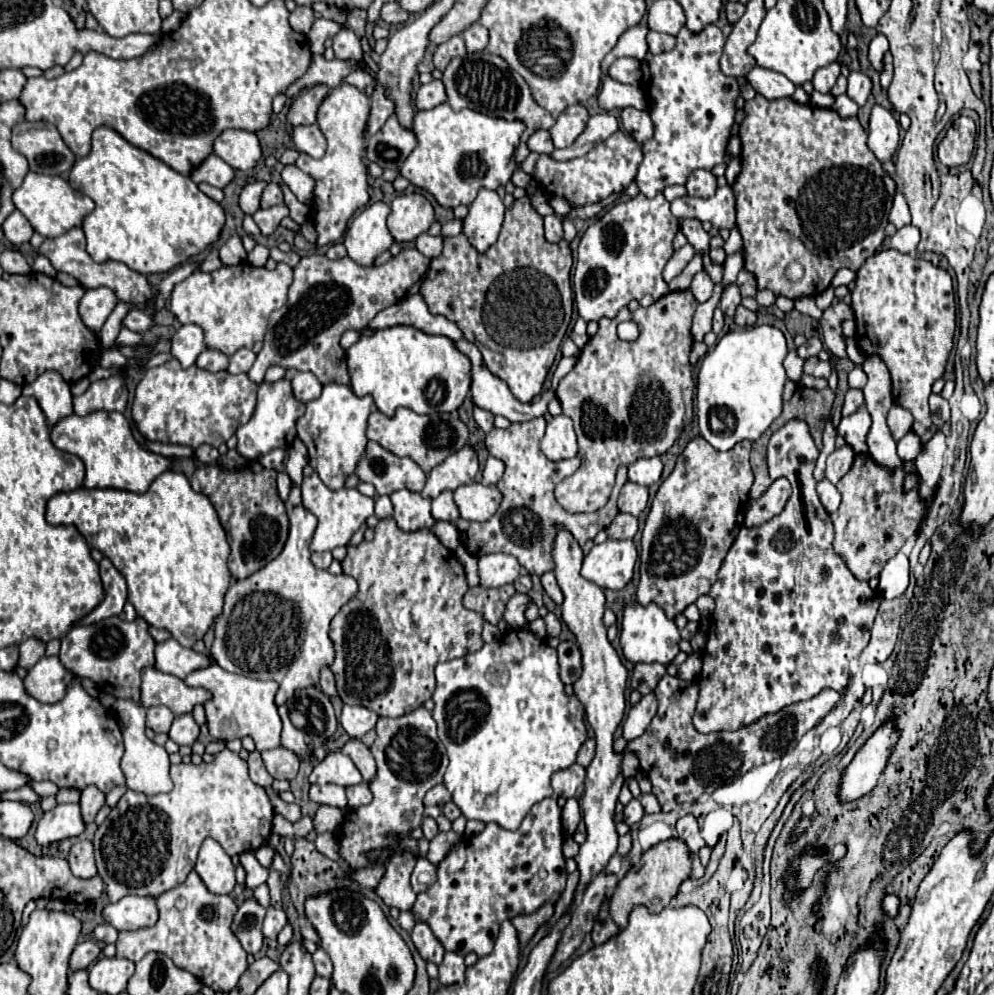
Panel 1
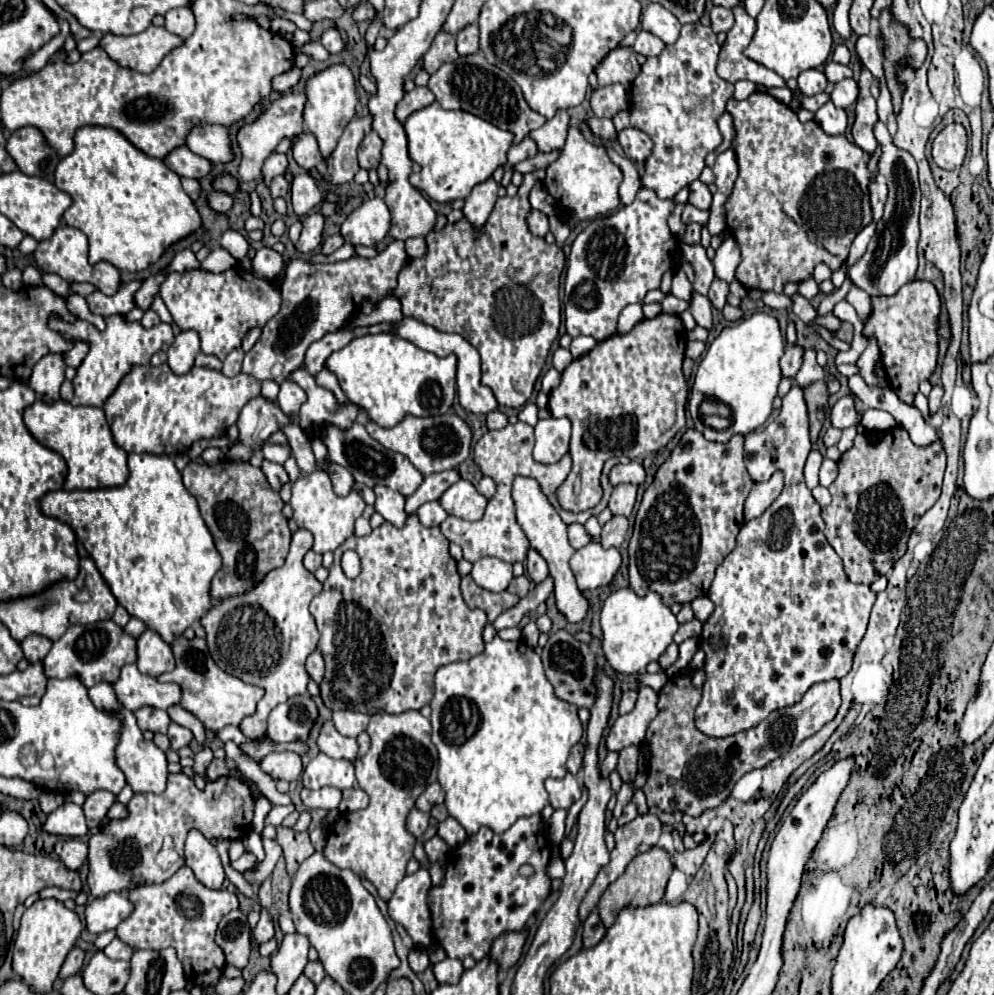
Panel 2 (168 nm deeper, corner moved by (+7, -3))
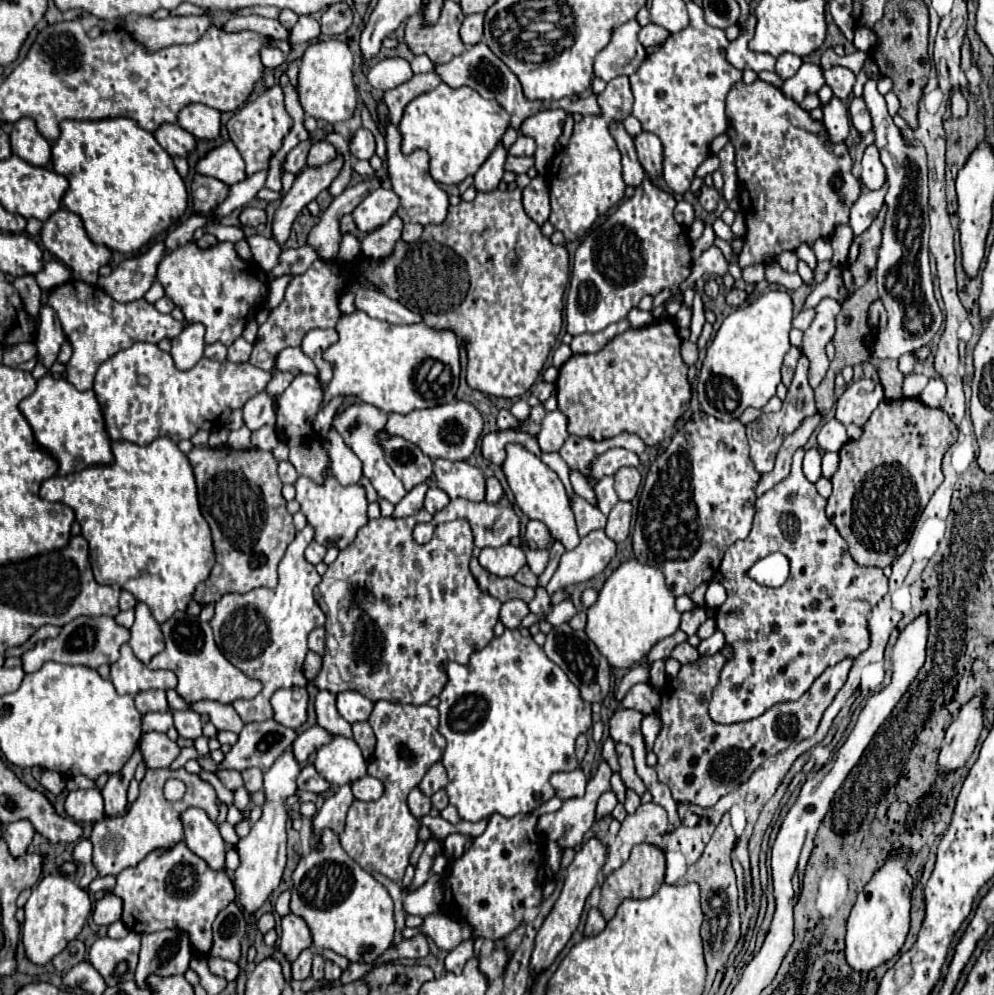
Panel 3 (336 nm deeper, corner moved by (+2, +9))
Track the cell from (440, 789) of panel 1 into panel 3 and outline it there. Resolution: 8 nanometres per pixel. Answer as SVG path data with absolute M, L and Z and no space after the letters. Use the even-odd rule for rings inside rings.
M437 762L437 764L433 764L433 766L427 770L427 774L423 776L423 780L419 782L419 790L421 790L423 794L427 794L427 796L433 796L437 790L445 788L447 784L449 784L447 772L445 772L443 764Z

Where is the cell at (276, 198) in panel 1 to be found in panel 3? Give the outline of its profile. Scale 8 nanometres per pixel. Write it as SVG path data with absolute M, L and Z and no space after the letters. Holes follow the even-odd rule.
M305 140L305 142L299 142L287 156L285 156L285 170L287 172L293 172L293 174L299 174L303 168L305 168L305 164L307 164L307 152L309 152L309 148L311 148L311 140Z

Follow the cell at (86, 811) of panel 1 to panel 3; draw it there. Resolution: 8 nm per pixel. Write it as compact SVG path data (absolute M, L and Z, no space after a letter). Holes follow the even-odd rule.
M139 750L133 752L131 760L125 764L125 768L117 774L113 774L107 784L103 786L101 794L105 798L105 814L107 816L117 816L117 814L123 814L127 810L127 788L129 788L129 782L133 778L133 772L135 772L135 766L143 760L143 754Z

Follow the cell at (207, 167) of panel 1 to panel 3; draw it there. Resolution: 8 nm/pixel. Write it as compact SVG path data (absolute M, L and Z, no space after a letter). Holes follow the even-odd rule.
M161 124L153 132L153 136L165 148L165 152L171 156L183 156L185 158L189 152L195 150L195 138L177 124Z

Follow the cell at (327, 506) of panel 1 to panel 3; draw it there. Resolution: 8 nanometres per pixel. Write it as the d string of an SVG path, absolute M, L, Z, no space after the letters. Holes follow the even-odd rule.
M331 474L325 478L325 484L315 484L311 478L301 476L295 482L295 490L297 490L297 502L301 504L301 512L307 516L307 522L315 530L315 540L325 548L329 546L337 546L339 550L347 548L349 544L353 544L357 530L369 522L367 498L361 484L341 486L337 478Z

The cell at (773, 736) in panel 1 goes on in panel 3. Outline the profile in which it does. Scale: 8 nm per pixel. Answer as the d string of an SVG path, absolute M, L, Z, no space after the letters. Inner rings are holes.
M725 644L717 654L701 656L695 664L683 666L677 678L673 678L661 690L659 716L663 728L653 744L653 752L659 758L655 770L659 780L671 788L675 802L689 802L709 808L721 796L747 782L769 756L787 750L791 742L811 738L823 712L843 688L853 664L853 658L845 658L837 666L827 668L799 700L775 704L759 718L737 724L717 724L711 720L707 708L711 692L719 682L721 668L731 654L731 646Z

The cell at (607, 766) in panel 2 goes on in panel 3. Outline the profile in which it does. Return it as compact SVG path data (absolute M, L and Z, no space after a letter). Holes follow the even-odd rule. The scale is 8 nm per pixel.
M601 762L599 768L597 768L597 774L589 780L587 784L587 792L583 798L571 798L571 800L565 800L563 806L557 810L557 812L551 812L551 814L545 814L545 816L539 816L537 820L537 830L545 834L547 840L553 840L559 844L561 850L567 850L567 848L579 848L581 846L581 840L583 840L583 834L593 826L595 822L595 806L597 806L597 800L603 792L611 790L609 786L609 778L611 778L611 768L607 762Z

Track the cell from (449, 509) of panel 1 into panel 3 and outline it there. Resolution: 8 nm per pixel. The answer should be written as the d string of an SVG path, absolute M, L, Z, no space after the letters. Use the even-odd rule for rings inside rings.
M435 486L427 490L425 502L423 502L423 508L425 508L427 512L435 514L435 512L439 512L441 508L445 508L447 504L449 504L449 496L447 496L443 490L439 490L439 488L435 488Z

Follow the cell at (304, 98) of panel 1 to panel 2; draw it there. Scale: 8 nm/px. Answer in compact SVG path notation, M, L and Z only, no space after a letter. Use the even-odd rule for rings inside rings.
M282 94L278 100L272 102L272 106L260 114L260 118L254 124L246 124L238 130L238 144L242 150L242 162L240 162L240 178L250 182L260 178L260 170L264 160L270 156L270 152L278 146L280 140L284 138L294 138L300 132L304 132L304 104L306 104L306 94Z

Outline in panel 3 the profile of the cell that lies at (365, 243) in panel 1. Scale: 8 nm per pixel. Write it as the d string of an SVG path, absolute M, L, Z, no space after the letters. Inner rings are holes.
M379 188L371 192L355 210L353 220L361 232L373 232L383 226L399 208L399 196L393 190Z

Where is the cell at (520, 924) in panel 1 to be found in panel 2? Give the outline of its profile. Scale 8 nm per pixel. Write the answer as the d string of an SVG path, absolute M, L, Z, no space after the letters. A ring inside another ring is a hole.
M526 930L520 932L508 932L508 934L500 934L500 938L496 938L490 956L500 964L502 970L508 970L510 966L514 966L522 954L522 946L526 940Z

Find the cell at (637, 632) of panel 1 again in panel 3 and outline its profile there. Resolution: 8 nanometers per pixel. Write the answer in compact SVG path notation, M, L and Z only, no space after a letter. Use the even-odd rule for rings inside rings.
M625 560L619 564L599 590L597 602L585 612L587 638L597 646L597 650L609 660L613 668L621 670L643 662L657 642L675 634L681 620L681 612L675 608L675 596L667 590L661 570L639 560Z

